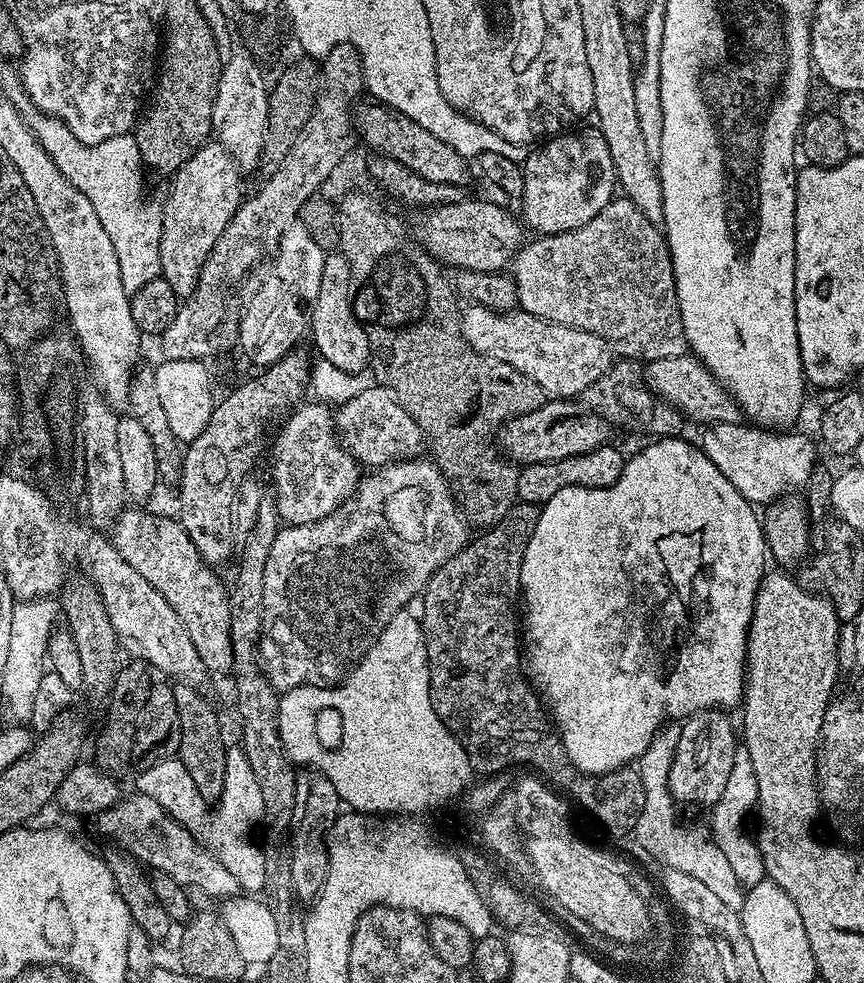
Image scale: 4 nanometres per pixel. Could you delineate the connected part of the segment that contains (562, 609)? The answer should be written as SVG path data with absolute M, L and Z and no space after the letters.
M666 436L645 443L648 445L641 452L625 459L622 478L618 478L614 486L558 490L558 494L540 508L538 526L534 526L534 534L530 534L530 542L526 546L520 575L523 616L525 612L522 672L550 709L566 754L581 774L602 776L605 772L631 765L639 761L655 732L665 724L683 721L704 708L732 710L744 699L748 627L754 614L760 581L766 571L764 525L761 517L756 517L757 509L753 503L734 488L733 483L710 462L702 448L684 439Z

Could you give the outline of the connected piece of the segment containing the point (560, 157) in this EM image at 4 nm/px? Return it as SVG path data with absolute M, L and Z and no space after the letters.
M591 127L584 128L581 132L568 130L545 139L536 146L541 148L533 147L524 159L524 193L519 196L518 205L524 211L523 223L531 231L532 228L536 231L533 233L553 236L559 232L569 232L578 226L586 226L586 222L590 222L594 214L601 212L614 199L618 188L614 158L610 158L610 146L606 146L606 138L602 138L599 127Z

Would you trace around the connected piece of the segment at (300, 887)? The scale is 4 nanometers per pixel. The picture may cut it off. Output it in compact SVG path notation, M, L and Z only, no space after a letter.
M300 770L296 774L297 780L297 804L294 810L293 822L290 829L290 843L293 846L291 873L294 877L294 890L297 901L311 902L316 899L326 882L326 874L330 866L330 854L328 853L328 831L342 808L342 801L338 790L334 790L334 782L315 770Z

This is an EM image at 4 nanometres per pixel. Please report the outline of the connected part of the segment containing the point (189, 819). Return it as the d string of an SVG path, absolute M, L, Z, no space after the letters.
M240 746L229 747L227 753L224 788L219 794L220 808L208 808L209 801L200 793L198 786L194 786L194 778L186 774L186 766L182 766L178 758L169 758L143 769L137 775L140 777L134 788L137 793L154 798L173 819L195 836L197 843L234 874L245 893L256 894L256 891L259 893L263 889L266 882L264 849L257 841L256 844L252 841L252 824L259 820L260 824L265 819L262 793L244 749Z

